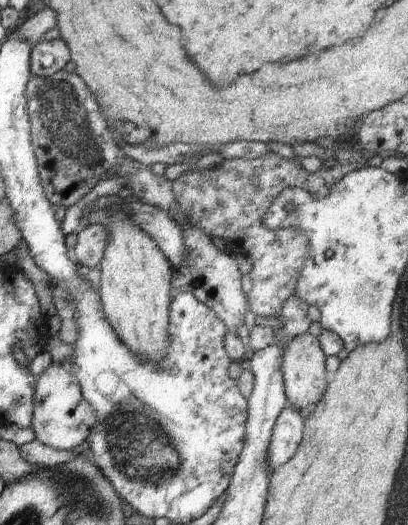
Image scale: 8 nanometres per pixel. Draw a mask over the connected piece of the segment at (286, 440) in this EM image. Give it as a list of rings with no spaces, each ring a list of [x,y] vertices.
[[[286,405],[280,412],[272,428],[272,437],[268,446],[268,463],[270,472],[274,473],[282,463],[290,461],[294,451],[302,441],[304,420],[300,417],[299,410]]]

